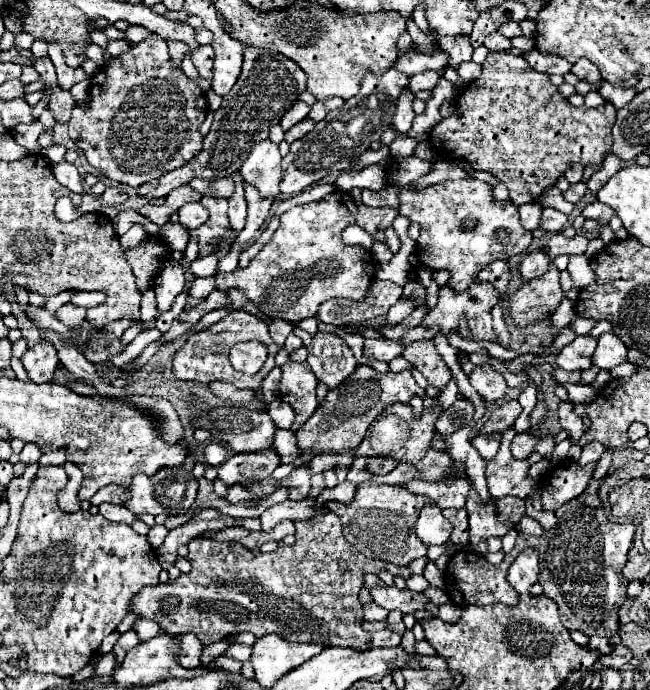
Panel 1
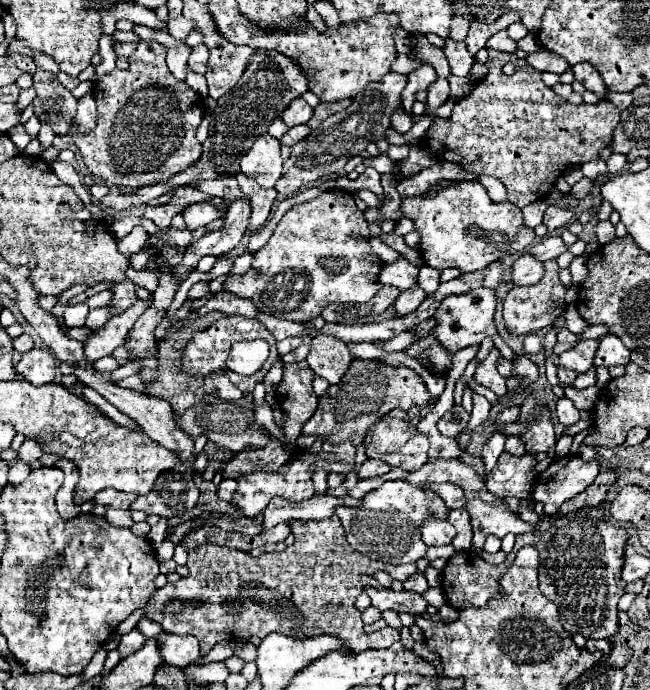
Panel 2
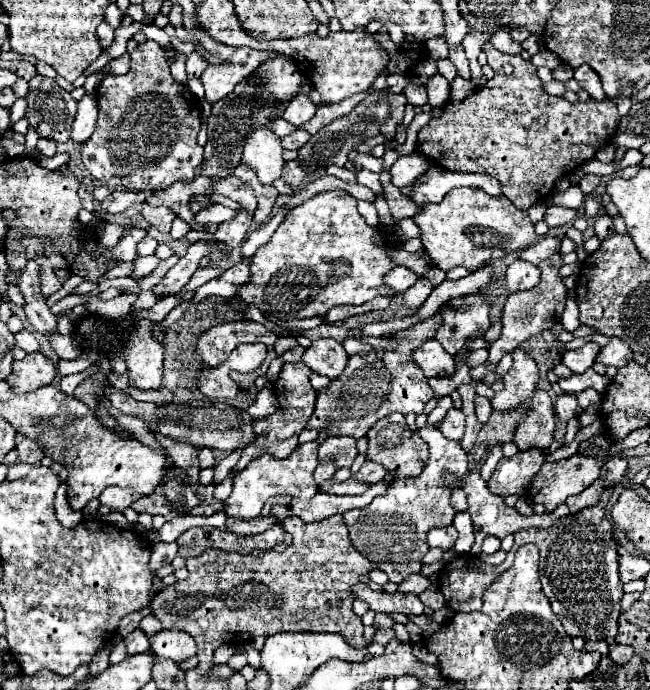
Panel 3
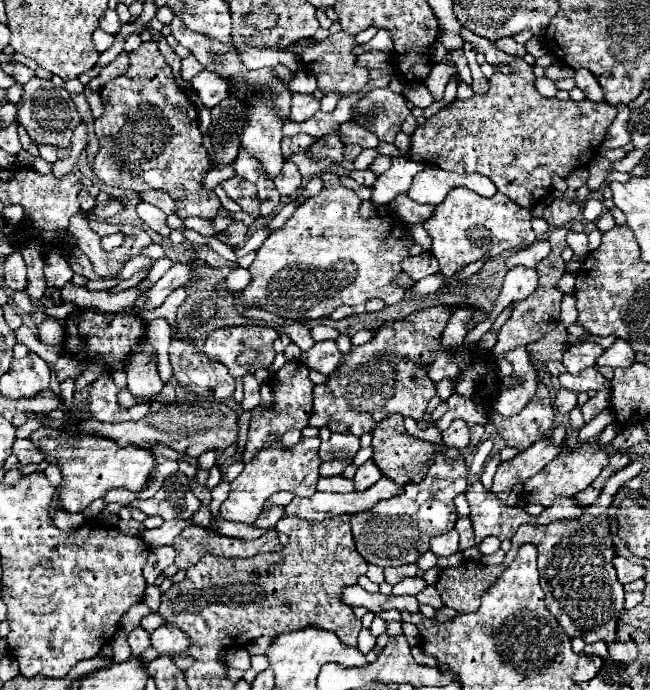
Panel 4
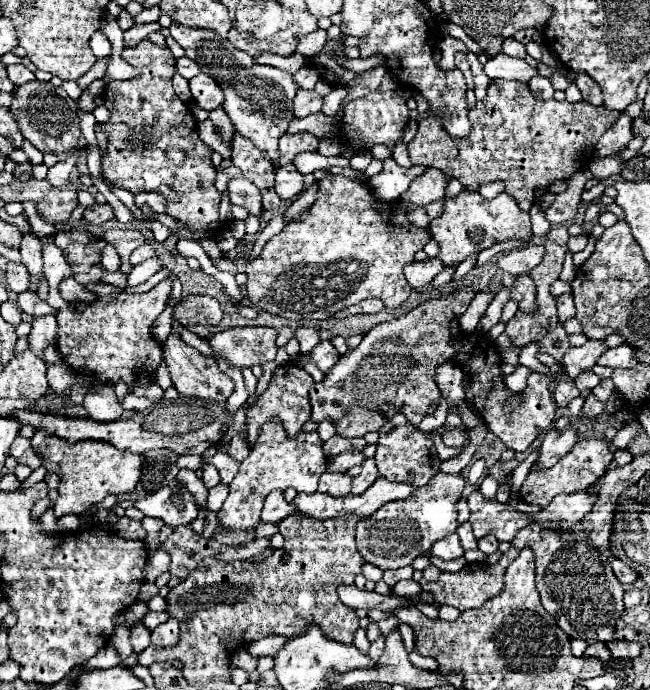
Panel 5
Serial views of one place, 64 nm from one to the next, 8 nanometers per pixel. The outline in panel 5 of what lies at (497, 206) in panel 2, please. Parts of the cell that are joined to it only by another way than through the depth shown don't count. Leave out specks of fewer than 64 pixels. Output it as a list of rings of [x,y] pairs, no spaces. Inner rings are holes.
[[[460,192],[456,198],[444,200],[444,214],[430,224],[432,238],[440,246],[438,258],[444,262],[444,266],[456,266],[464,258],[468,258],[474,252],[480,252],[484,248],[490,248],[496,242],[508,240],[508,238],[520,238],[530,240],[532,228],[530,228],[530,216],[522,212],[516,204],[516,200],[510,194],[500,194],[494,200],[482,198],[478,192]]]

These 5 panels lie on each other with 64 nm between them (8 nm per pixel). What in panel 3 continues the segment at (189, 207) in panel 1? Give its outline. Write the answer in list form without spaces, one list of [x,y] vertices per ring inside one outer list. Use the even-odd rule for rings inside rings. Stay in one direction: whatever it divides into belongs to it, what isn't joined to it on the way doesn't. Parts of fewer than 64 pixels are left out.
[[[212,204],[212,206],[204,208],[204,210],[200,210],[194,218],[196,218],[196,222],[200,222],[200,224],[220,224],[220,222],[230,220],[234,216],[236,216],[234,210],[224,208],[224,206],[220,206],[220,204]]]

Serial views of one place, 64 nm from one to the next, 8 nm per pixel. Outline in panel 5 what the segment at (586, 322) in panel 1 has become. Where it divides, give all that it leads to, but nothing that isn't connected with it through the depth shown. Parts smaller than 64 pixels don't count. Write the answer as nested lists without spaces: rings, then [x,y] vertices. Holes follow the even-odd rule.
[[[566,292],[566,294],[558,296],[558,298],[556,298],[556,308],[558,308],[558,320],[560,320],[560,322],[566,322],[566,320],[574,318],[576,308],[574,308],[572,294],[570,294],[570,292]]]

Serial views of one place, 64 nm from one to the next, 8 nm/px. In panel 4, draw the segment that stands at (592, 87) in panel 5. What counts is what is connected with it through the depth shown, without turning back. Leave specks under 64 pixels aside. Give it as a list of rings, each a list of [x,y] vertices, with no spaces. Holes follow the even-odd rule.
[[[584,68],[576,70],[574,80],[576,80],[576,86],[586,94],[588,100],[592,100],[592,102],[604,102],[602,88],[600,88],[600,84],[596,82],[596,78],[588,70],[584,70]]]

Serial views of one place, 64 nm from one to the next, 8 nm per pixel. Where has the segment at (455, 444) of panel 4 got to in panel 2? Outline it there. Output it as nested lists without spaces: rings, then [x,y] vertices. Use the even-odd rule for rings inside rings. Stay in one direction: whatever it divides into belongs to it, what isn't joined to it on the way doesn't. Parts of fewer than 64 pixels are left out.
[[[456,404],[452,410],[448,410],[448,412],[440,418],[438,430],[440,430],[440,434],[444,434],[444,436],[456,438],[456,436],[466,428],[468,420],[470,420],[470,414],[468,414],[460,404]]]

